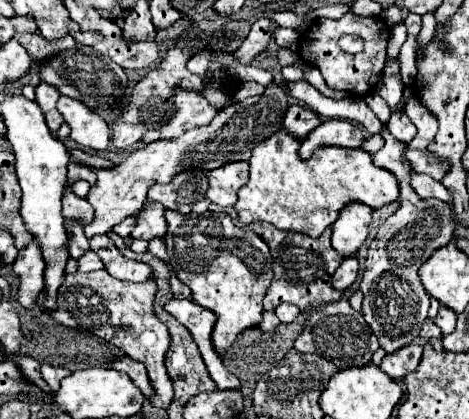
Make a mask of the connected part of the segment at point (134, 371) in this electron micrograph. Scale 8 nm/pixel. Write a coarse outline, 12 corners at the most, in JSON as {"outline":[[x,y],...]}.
{"outline":[[129,358],[113,362],[113,370],[125,372],[149,398],[153,394],[147,370],[141,362]]}

